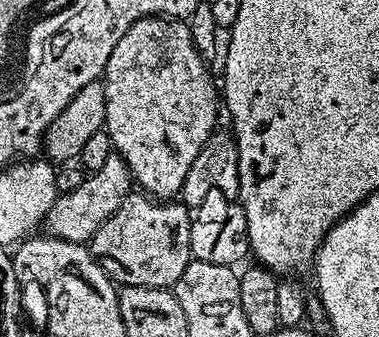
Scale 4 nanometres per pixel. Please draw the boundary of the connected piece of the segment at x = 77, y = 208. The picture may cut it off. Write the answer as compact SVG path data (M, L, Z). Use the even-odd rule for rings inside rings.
M112 153L100 171L92 171L73 189L73 193L58 194L44 217L42 226L46 234L61 241L73 241L84 245L90 244L91 239L101 229L101 225L121 205L121 201L132 190L133 180L131 170L119 155Z

